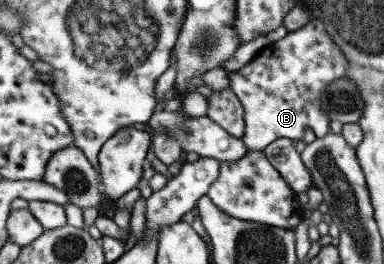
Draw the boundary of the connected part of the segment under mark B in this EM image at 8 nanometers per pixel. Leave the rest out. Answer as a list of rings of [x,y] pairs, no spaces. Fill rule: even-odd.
[[[311,19],[273,44],[267,44],[247,66],[228,74],[229,87],[243,107],[244,134],[240,139],[246,151],[263,151],[277,139],[293,142],[311,130],[315,139],[329,132],[329,120],[319,110],[319,93],[325,86],[344,77],[343,54],[324,32],[323,22]]]

